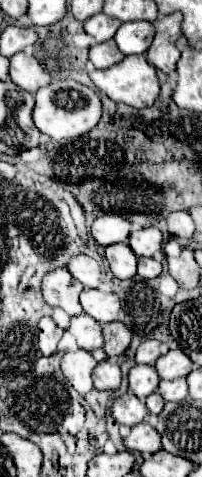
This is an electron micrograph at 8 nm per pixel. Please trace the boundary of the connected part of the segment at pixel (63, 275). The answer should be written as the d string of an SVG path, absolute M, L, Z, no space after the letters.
M55 268L43 276L41 282L41 294L49 306L63 308L69 316L77 316L83 312L79 304L79 294L83 290L83 284L77 282L69 270Z

